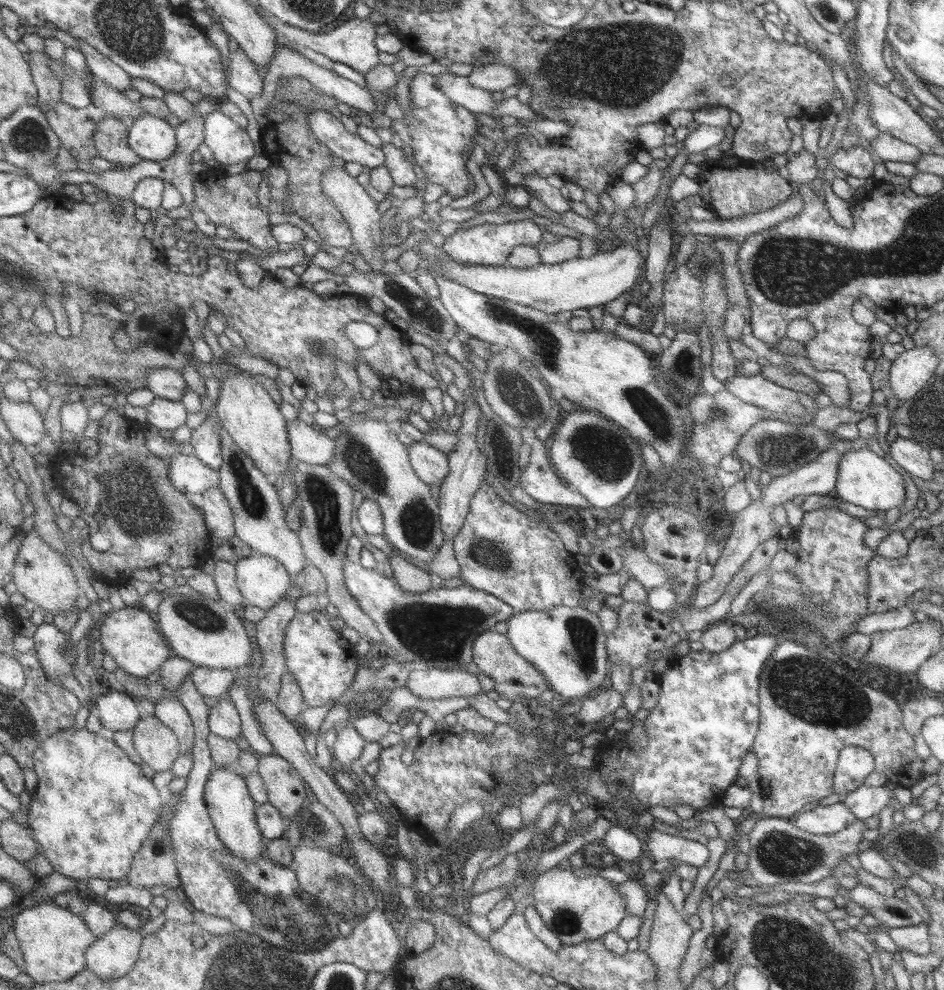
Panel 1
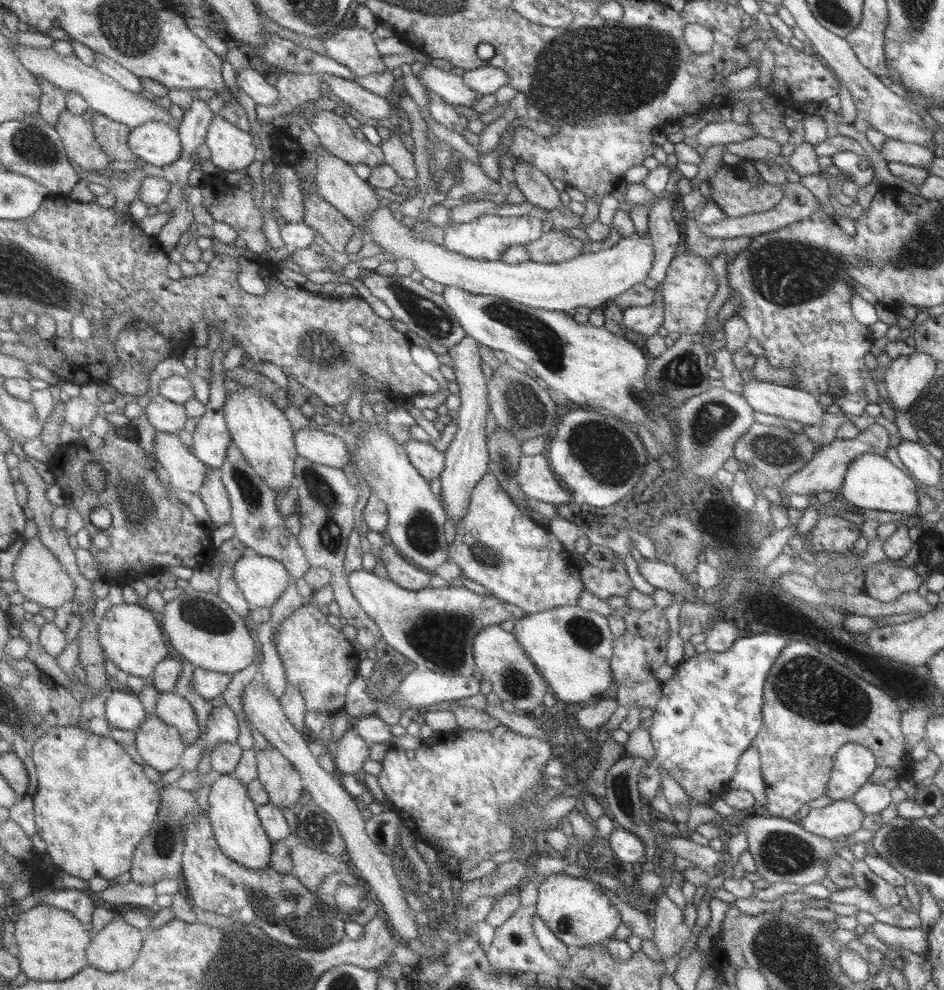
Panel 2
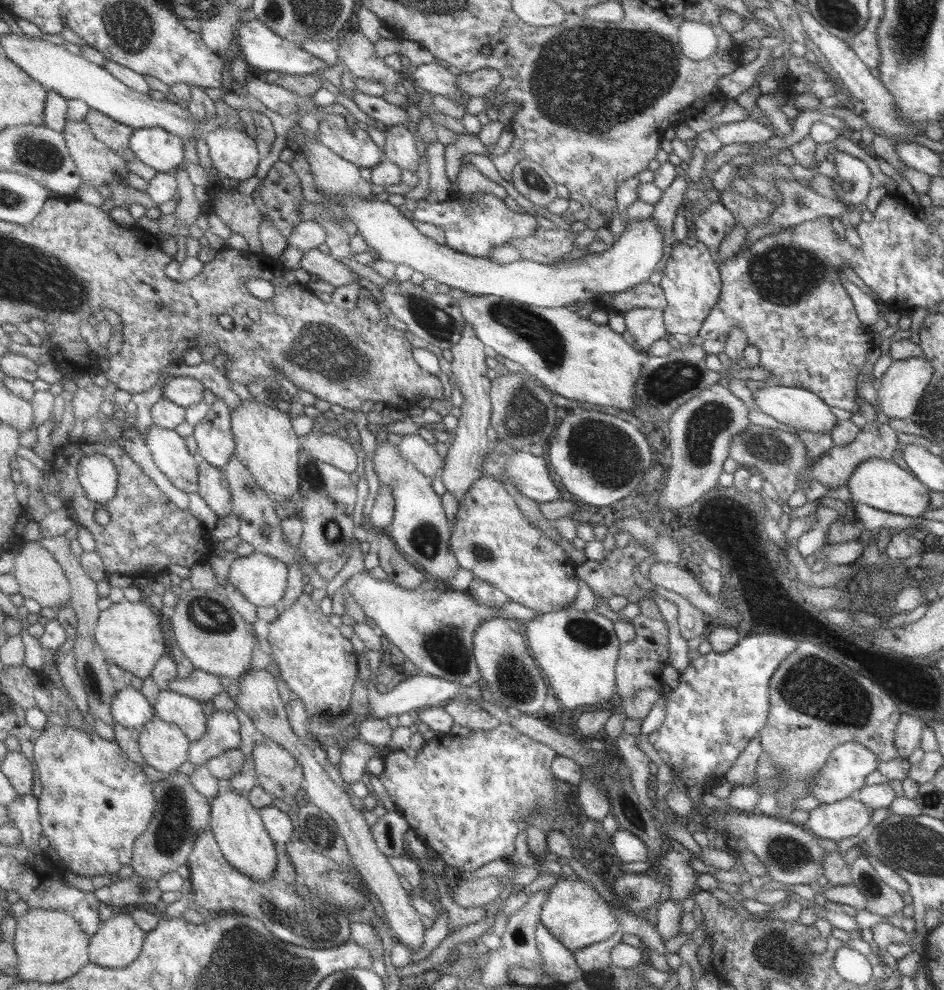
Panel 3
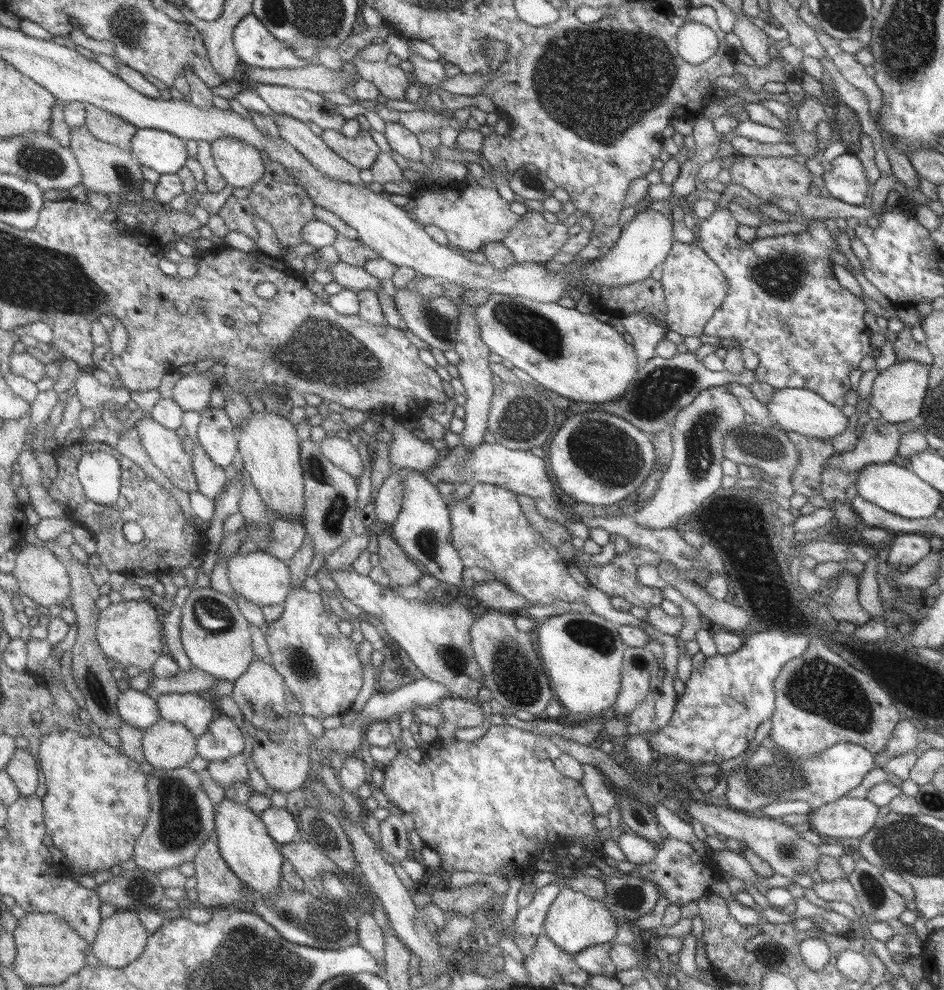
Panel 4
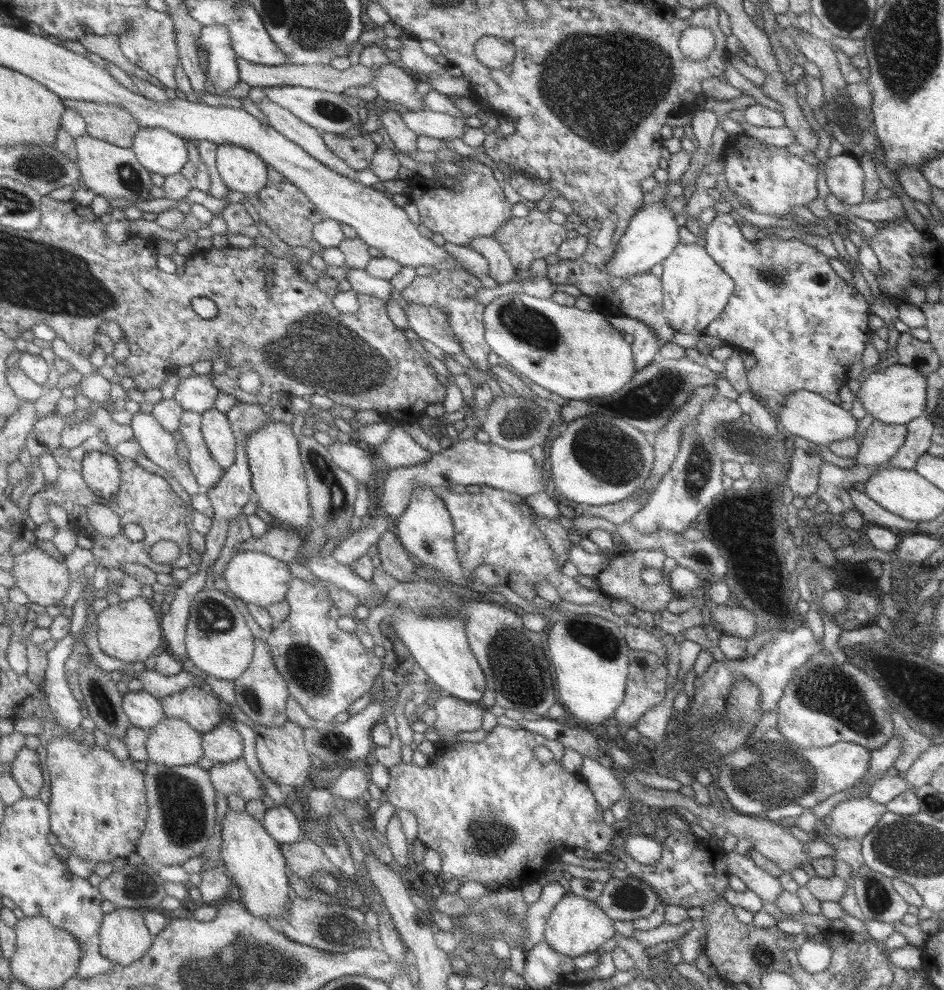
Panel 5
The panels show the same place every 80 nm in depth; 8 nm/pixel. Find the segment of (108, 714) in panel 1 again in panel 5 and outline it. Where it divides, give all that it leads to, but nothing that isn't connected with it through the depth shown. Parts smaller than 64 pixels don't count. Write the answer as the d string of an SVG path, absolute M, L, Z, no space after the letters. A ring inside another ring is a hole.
M143 690L125 693L123 708L132 724L146 731L159 725L166 717L162 699Z

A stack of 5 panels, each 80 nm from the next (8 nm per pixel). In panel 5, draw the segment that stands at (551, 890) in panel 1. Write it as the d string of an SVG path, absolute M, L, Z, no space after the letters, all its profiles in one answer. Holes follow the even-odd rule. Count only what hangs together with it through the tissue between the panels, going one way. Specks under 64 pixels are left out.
M567 890L545 920L542 940L557 954L567 956L572 960L575 956L596 952L599 946L615 934L613 921L609 919L597 904L586 900L583 893L571 895Z

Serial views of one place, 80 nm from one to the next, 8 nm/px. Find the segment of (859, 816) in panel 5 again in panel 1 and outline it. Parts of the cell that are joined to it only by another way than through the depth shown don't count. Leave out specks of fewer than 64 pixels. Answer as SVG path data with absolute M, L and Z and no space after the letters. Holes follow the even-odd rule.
M841 803L829 806L815 805L813 809L804 813L797 813L790 818L793 826L801 832L815 835L831 835L855 823L855 815Z

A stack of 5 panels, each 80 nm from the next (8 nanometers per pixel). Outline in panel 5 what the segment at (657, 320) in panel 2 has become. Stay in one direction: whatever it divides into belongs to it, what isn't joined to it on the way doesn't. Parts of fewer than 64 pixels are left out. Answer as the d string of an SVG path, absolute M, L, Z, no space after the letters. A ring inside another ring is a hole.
M608 317L608 323L619 332L624 332L630 334L633 338L631 340L631 353L633 356L633 365L635 365L635 372L649 365L653 359L657 358L658 348L657 341L655 341L655 337L653 337L652 330L647 328L641 321L637 322L632 318L627 317Z

